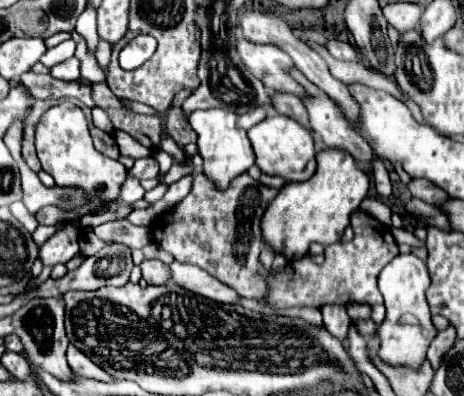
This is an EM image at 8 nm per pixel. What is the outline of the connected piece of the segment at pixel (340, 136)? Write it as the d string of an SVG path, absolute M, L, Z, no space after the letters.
M295 67L289 69L289 75L305 89L307 97L303 99L303 103L309 113L311 131L325 143L325 147L345 149L359 163L371 161L375 155L373 155L369 143L359 133L355 133L353 127L349 127L349 123L345 121L339 107L325 93L321 93L321 89L317 89L313 83L309 83L305 79L305 75L301 71L297 71Z

